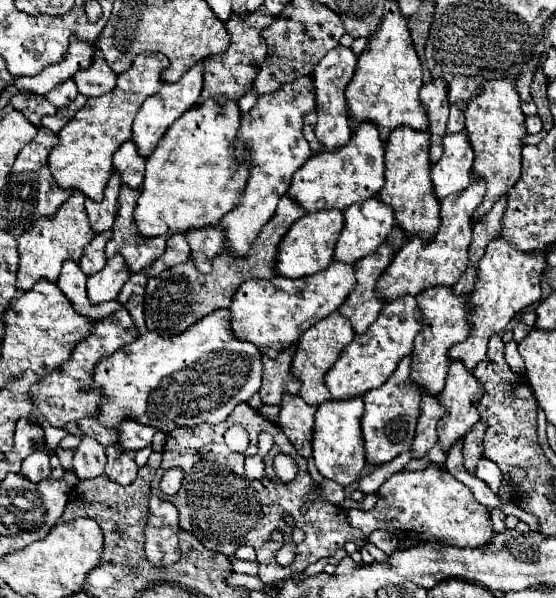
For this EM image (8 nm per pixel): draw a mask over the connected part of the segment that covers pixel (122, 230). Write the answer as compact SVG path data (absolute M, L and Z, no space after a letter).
M121 186L119 198L117 198L119 210L117 210L115 224L111 228L113 240L107 242L107 252L105 252L107 258L121 254L131 274L147 270L147 266L151 266L151 262L155 262L155 258L163 254L165 240L169 238L169 236L163 236L163 238L139 238L137 236L137 226L133 222L133 208L135 208L139 194L141 194L139 190L129 190L127 186Z

